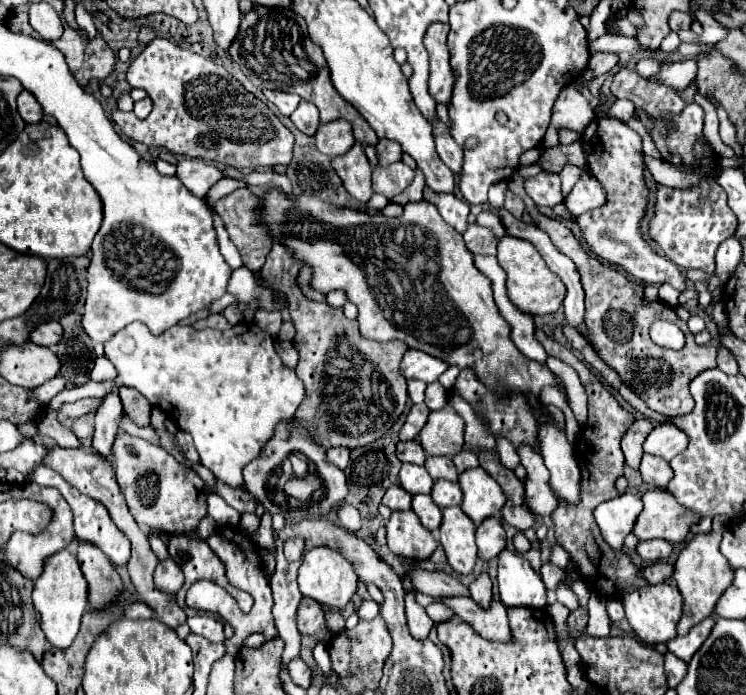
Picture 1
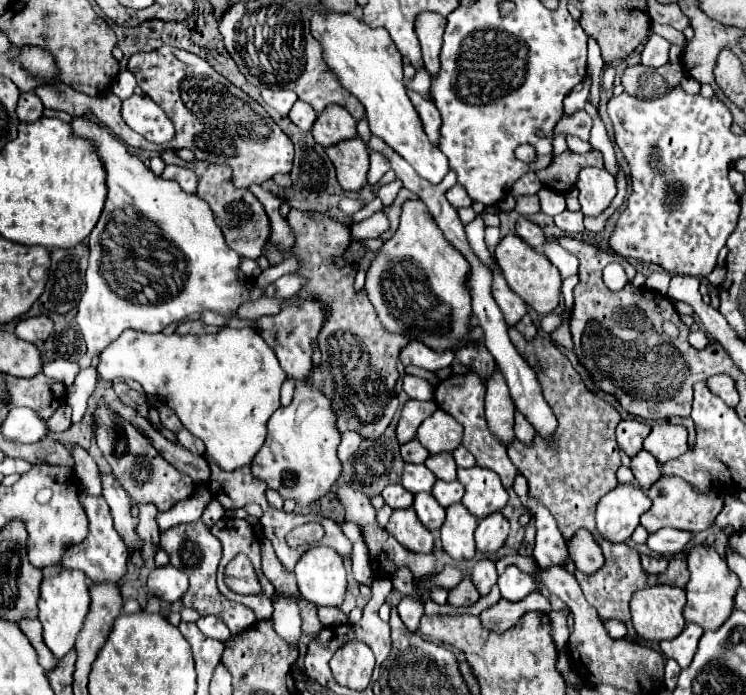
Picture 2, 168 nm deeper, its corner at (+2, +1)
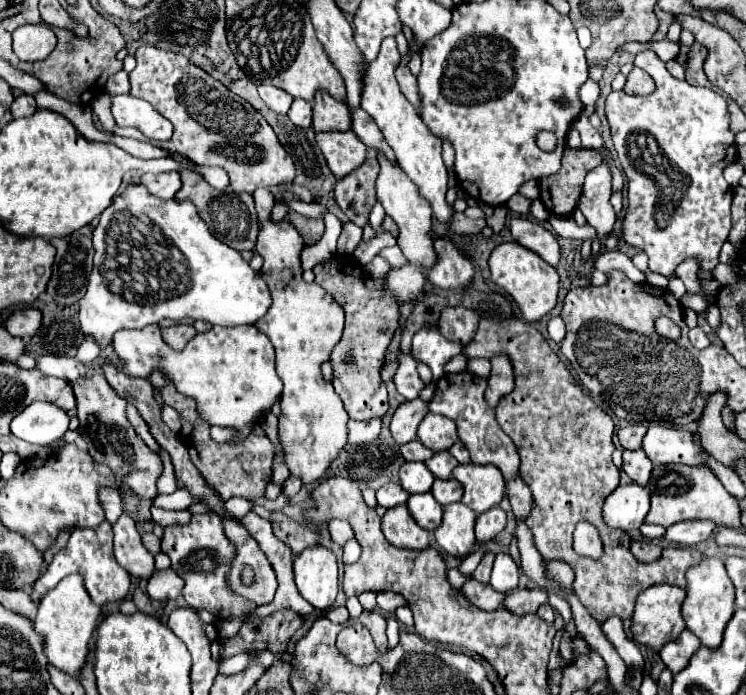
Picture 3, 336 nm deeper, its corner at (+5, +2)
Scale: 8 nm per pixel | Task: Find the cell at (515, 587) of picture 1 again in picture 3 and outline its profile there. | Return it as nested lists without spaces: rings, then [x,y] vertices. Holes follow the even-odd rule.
[[[496,554],[490,586],[498,592],[512,592],[518,586],[518,566],[510,554]]]

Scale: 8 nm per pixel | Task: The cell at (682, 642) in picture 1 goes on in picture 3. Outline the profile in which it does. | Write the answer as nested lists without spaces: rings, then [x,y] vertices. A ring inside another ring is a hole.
[[[684,630],[680,634],[680,638],[668,642],[662,650],[660,650],[660,658],[666,664],[666,668],[674,674],[678,674],[680,670],[684,670],[688,666],[688,660],[692,658],[692,654],[700,648],[698,638],[690,632]]]

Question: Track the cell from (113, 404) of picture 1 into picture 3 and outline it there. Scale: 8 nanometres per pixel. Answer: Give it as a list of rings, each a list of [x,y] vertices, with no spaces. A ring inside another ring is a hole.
[[[128,514],[114,524],[114,556],[132,576],[148,580],[154,572],[154,556],[144,548],[140,534]]]

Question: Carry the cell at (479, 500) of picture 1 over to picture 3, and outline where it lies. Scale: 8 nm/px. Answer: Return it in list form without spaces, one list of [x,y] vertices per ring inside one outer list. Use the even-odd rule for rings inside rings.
[[[464,464],[456,466],[452,476],[464,486],[462,504],[472,508],[476,514],[482,514],[498,506],[504,498],[504,478],[502,472],[490,464]]]

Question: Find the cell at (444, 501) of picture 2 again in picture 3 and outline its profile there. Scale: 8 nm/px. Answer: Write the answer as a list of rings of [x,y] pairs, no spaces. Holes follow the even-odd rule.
[[[454,478],[434,480],[432,494],[434,494],[434,498],[436,498],[436,502],[440,506],[448,506],[452,502],[460,502],[460,498],[462,498],[462,484],[458,480],[454,480]]]

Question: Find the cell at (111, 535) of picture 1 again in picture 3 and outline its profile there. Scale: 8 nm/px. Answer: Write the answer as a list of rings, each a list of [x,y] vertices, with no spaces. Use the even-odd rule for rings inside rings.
[[[102,522],[98,528],[76,528],[66,548],[56,554],[54,562],[40,574],[38,582],[34,582],[30,598],[34,602],[40,602],[40,598],[44,598],[44,594],[52,590],[68,574],[80,574],[84,578],[84,588],[98,606],[126,598],[130,588],[130,574],[116,562],[112,554],[112,526],[108,522]]]

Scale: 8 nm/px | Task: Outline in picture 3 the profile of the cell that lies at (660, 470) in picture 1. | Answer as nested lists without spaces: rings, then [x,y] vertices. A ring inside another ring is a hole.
[[[642,448],[638,450],[624,450],[624,472],[640,486],[648,484],[650,472],[652,472],[652,462],[650,458],[644,454]]]

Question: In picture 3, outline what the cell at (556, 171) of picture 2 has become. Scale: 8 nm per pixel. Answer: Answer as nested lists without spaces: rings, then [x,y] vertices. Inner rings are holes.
[[[566,148],[560,172],[538,182],[540,200],[544,206],[556,216],[570,216],[578,206],[578,198],[582,196],[584,176],[600,162],[602,154],[598,150]]]

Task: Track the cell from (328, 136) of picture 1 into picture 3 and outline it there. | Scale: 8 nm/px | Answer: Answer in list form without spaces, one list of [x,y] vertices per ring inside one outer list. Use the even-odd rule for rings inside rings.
[[[324,90],[314,96],[312,102],[314,112],[314,130],[316,132],[330,132],[330,130],[350,130],[350,110],[346,102],[338,102],[336,98],[330,98]]]

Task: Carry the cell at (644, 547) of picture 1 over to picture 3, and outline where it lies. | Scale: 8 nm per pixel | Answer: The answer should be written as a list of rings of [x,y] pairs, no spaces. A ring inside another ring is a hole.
[[[690,520],[690,522],[678,522],[674,526],[668,526],[666,530],[666,540],[676,542],[676,544],[686,544],[694,546],[698,542],[704,542],[716,532],[718,524],[710,520]]]

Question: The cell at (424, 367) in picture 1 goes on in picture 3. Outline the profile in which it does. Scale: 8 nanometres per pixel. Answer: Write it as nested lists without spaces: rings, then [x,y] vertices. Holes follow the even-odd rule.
[[[424,326],[412,340],[412,356],[432,368],[434,380],[444,376],[444,364],[462,350],[464,346],[460,342],[448,342],[448,338],[444,338],[436,326]]]

